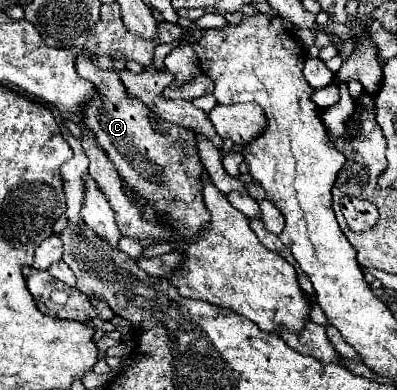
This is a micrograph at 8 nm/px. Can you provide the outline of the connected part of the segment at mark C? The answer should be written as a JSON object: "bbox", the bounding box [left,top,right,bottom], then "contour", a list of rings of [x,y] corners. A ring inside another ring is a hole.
{"bbox":[77,55,209,233],"contour":[[[77,55],[77,75],[97,85],[97,97],[85,105],[85,125],[93,129],[97,145],[109,153],[121,177],[135,193],[141,193],[157,213],[169,213],[169,217],[177,221],[177,233],[205,229],[205,221],[209,221],[209,213],[205,213],[205,203],[201,201],[205,169],[199,159],[195,135],[169,121],[159,121],[159,129],[165,129],[165,133],[155,133],[149,123],[147,107],[137,99],[129,99],[117,73],[99,69],[85,55]]]}

